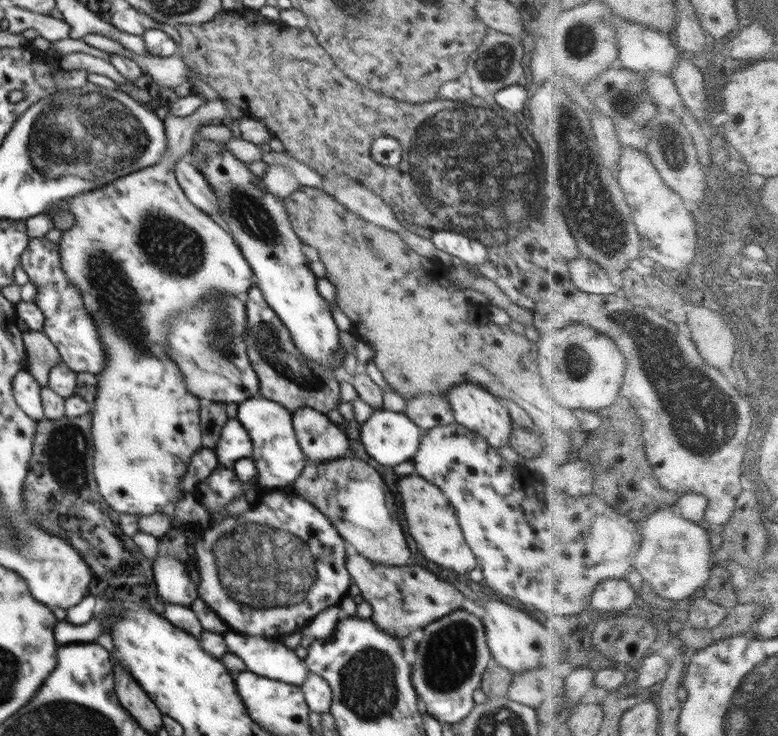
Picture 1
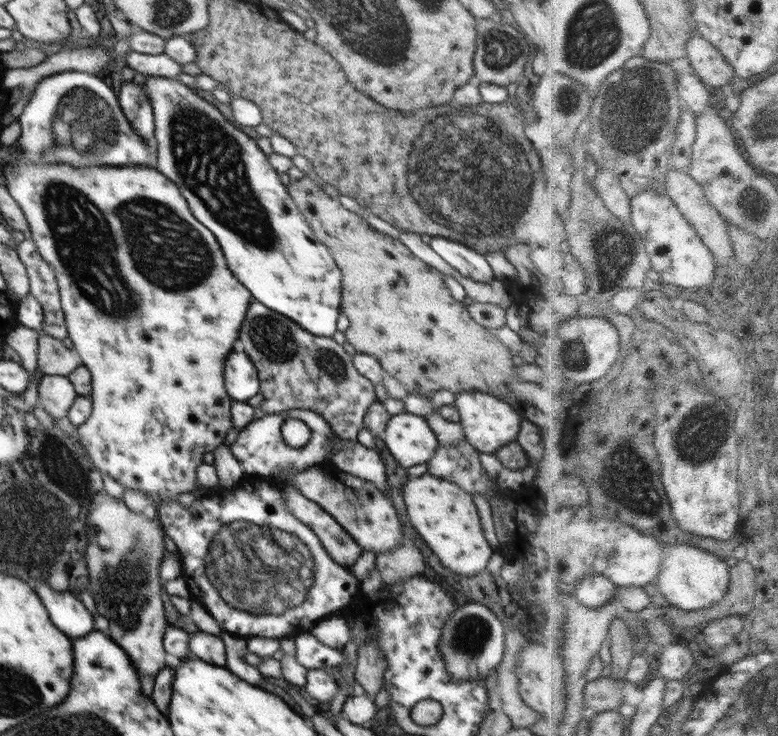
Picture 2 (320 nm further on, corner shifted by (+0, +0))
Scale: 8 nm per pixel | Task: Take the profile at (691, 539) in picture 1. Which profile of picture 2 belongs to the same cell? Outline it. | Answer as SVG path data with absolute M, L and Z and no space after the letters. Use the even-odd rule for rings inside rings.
M666 544L667 554L663 562L658 589L672 605L684 610L712 608L720 604L731 589L731 564L714 553L688 544Z

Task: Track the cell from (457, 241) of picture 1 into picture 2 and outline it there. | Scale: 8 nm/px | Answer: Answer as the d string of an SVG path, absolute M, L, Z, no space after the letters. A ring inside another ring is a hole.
M434 237L430 246L438 256L441 256L452 268L455 268L466 278L480 283L490 282L496 278L491 264L482 251L442 237Z

